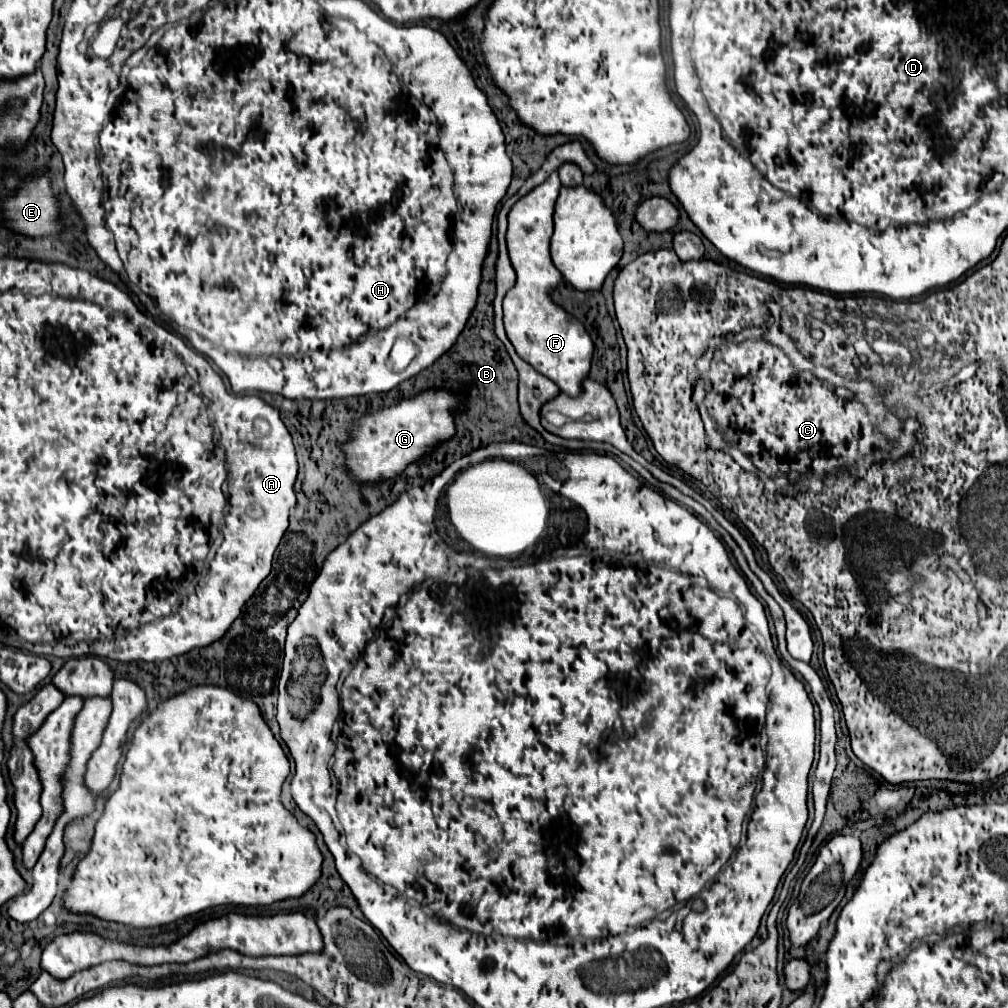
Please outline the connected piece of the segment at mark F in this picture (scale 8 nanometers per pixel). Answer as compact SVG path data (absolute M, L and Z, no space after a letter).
M553 172L541 186L517 200L509 212L507 248L511 264L517 272L517 284L503 298L503 322L515 352L537 372L553 380L561 392L577 396L581 394L581 382L591 370L593 340L561 306L553 304L549 298L549 290L561 282L561 272L553 266L549 256L549 242L553 236L553 206L559 190L561 182L557 172Z

